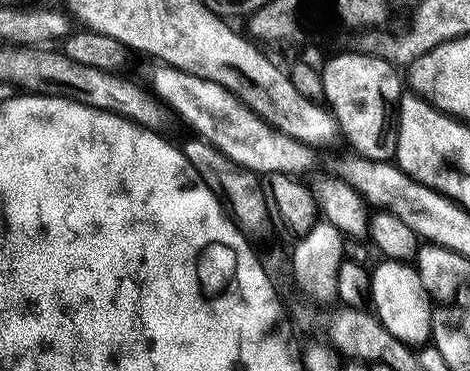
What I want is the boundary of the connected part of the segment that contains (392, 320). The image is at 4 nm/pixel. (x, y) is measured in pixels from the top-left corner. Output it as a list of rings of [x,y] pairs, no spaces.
[[[385,258],[377,267],[371,268],[372,302],[371,310],[398,341],[407,343],[413,349],[420,349],[432,338],[432,312],[434,300],[423,288],[422,280],[411,262],[400,262]]]

